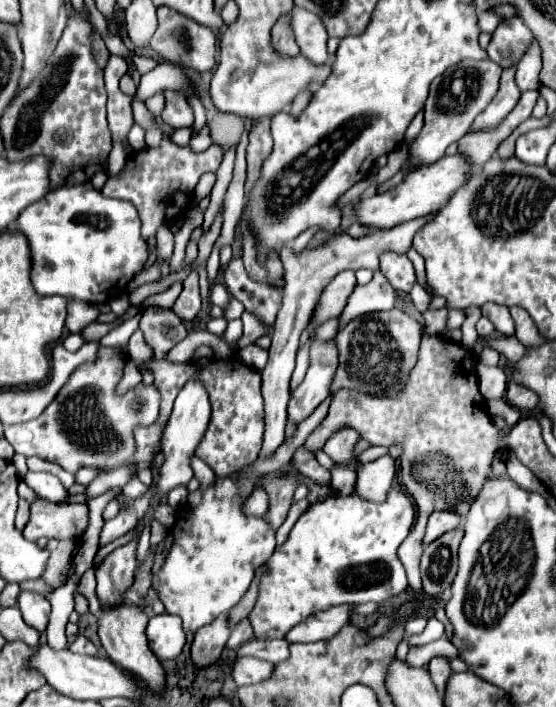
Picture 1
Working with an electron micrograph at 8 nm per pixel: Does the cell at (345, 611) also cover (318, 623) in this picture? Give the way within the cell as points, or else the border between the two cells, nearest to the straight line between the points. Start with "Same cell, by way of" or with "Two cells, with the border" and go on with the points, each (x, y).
Same cell, by way of (335, 622)

